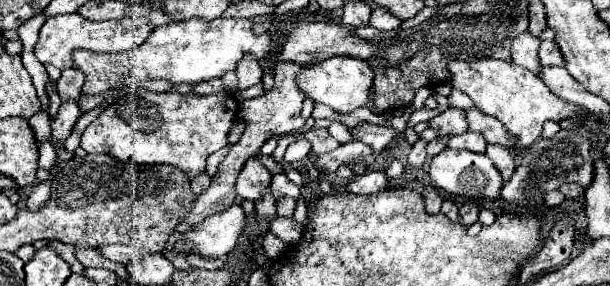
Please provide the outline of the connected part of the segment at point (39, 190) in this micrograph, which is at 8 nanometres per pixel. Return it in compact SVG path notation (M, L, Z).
M51 181L37 183L27 199L27 207L31 207L31 211L37 211L49 199L49 189L51 189Z

